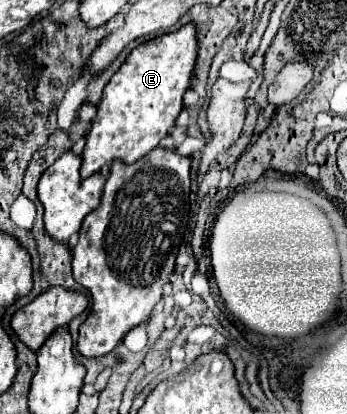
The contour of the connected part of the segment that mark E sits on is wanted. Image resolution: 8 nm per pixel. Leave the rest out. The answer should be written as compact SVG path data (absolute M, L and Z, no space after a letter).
M194 25L154 37L130 51L122 67L106 83L102 99L96 105L98 113L90 123L86 147L82 151L82 179L98 173L114 159L134 163L158 147L160 139L168 135L174 127L174 119L182 111L182 95L186 93L192 77L196 51L198 41Z

